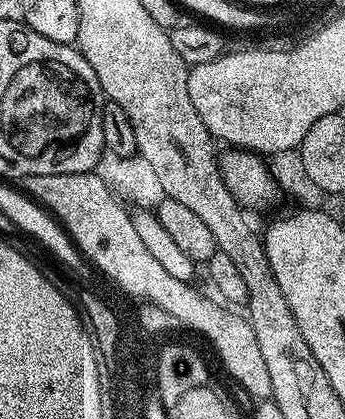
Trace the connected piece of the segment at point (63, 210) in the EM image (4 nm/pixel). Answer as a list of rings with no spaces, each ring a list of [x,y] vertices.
[[[95,171],[27,175],[22,180],[22,187],[31,198],[35,199],[41,207],[47,209],[53,218],[64,227],[80,254],[88,253],[93,258],[97,258],[97,263],[100,263],[109,274],[115,275],[127,288],[140,287],[140,293],[152,293],[156,303],[162,304],[162,309],[166,309],[172,316],[178,317],[181,328],[187,329],[189,327],[190,330],[205,335],[212,342],[217,357],[224,362],[229,377],[242,390],[249,391],[254,397],[253,400],[264,401],[271,396],[270,372],[266,370],[266,361],[262,358],[261,351],[258,350],[254,329],[249,325],[247,318],[240,316],[239,319],[238,316],[231,315],[228,312],[231,310],[227,306],[221,305],[215,298],[212,298],[213,300],[207,299],[202,292],[195,291],[195,286],[192,283],[183,283],[170,277],[170,273],[166,273],[166,269],[162,269],[162,264],[147,251],[146,245],[138,238],[138,232],[134,229],[134,221],[129,208],[117,198],[115,192],[108,187],[102,177],[96,175]]]

